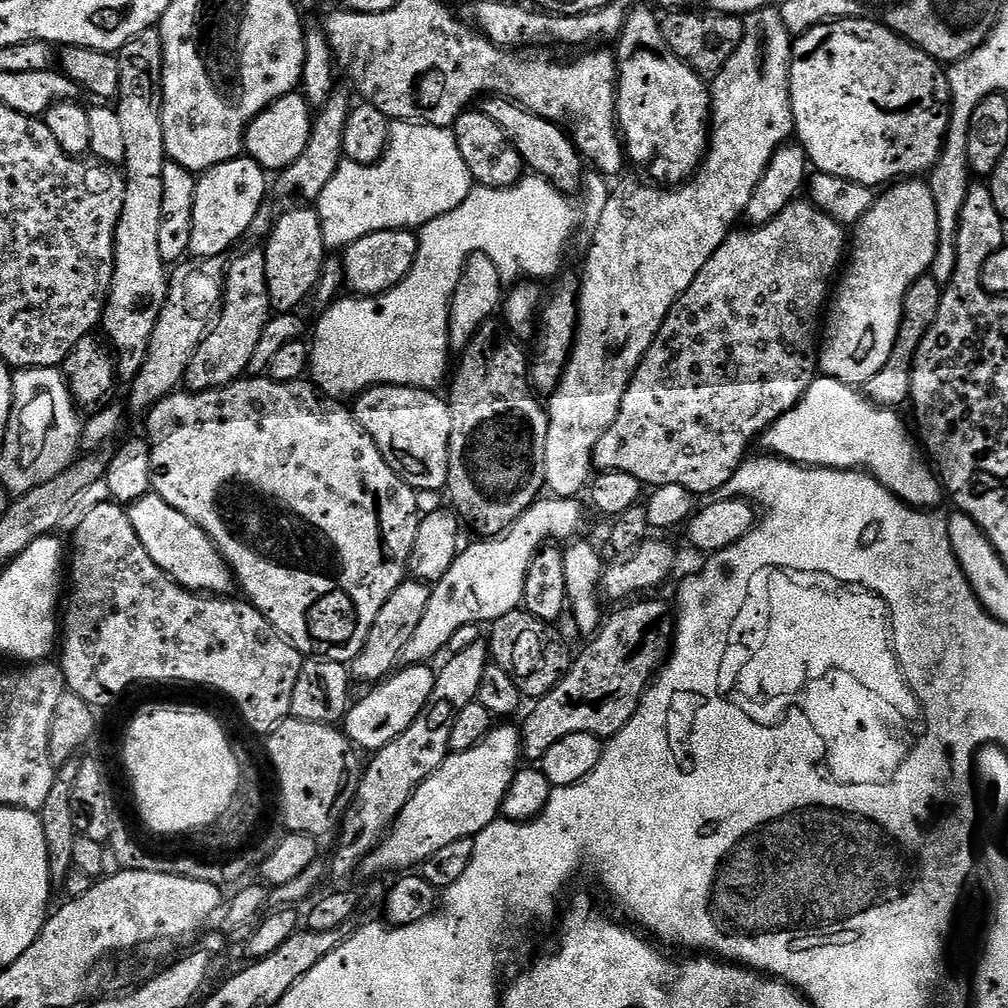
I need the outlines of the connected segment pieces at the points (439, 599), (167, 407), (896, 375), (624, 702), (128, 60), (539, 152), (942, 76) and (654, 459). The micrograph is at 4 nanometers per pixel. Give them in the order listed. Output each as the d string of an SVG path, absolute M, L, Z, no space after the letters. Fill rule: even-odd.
M541 498L535 504L523 512L523 514L513 522L512 527L502 536L495 538L480 538L463 549L457 555L456 561L446 570L442 579L435 581L431 585L432 593L430 602L426 606L426 614L422 617L422 622L418 625L418 630L414 630L414 638L406 645L406 650L402 657L405 665L419 664L431 661L431 656L436 656L463 628L468 628L471 624L491 625L498 618L506 614L517 611L524 603L524 587L526 586L526 574L530 562L546 542L568 542L577 535L576 531L584 524L584 512L580 509L579 499L562 500L559 498Z
M241 378L233 382L233 384L229 384L226 388L215 388L209 392L196 393L187 390L177 390L171 396L162 398L153 408L148 409L146 413L146 419L148 419L146 439L150 448L150 462L152 463L152 492L160 496L162 502L166 502L174 510L186 514L186 518L190 522L197 524L212 539L213 543L216 544L216 549L220 552L221 558L232 569L233 577L238 581L239 587L240 584L244 587L245 594L243 593L243 595L247 597L258 611L264 613L265 618L278 629L281 636L285 636L297 648L301 656L351 665L352 660L358 658L358 654L364 648L366 638L370 634L370 626L374 626L374 622L378 618L378 610L382 610L382 606L386 606L386 598L390 598L390 594L394 594L394 590L406 578L410 550L414 546L414 534L420 525L421 514L416 509L417 489L411 488L405 480L398 478L398 474L394 474L394 470L390 470L386 458L382 458L382 454L378 450L376 443L370 438L370 434L366 434L364 427L356 421L355 411L351 407L343 408L340 404L343 403L339 399L321 392L315 383L309 382L307 379L279 384L267 378Z
M932 275L919 276L912 283L910 290L904 295L904 313L900 319L900 329L896 335L896 345L892 348L890 358L874 378L870 378L866 385L866 395L877 408L899 409L899 404L908 404L912 395L912 367L918 354L918 346L922 346L922 338L934 326L940 313L940 298L942 286Z
M648 600L645 604L632 602L621 612L616 612L612 617L603 621L599 632L588 644L584 653L575 657L573 666L564 677L550 690L550 694L539 697L532 708L532 713L525 718L520 728L520 742L522 745L522 756L525 761L543 760L546 750L554 746L554 742L562 742L566 734L594 734L601 738L610 738L618 734L638 710L644 693L648 691L653 683L654 677L664 667L672 650L676 634L676 617L673 609L668 608L660 600Z
M147 28L142 30L142 34L130 38L130 42L120 48L116 61L120 94L114 107L126 141L126 158L122 165L124 201L116 227L116 265L112 288L104 304L102 329L114 357L117 377L121 381L131 382L142 370L148 343L168 293L166 265L158 254L158 222L162 220L162 170L168 154L162 130L164 55L159 31Z
M489 96L483 101L482 111L486 118L494 121L494 126L506 134L506 138L518 150L518 154L524 160L525 165L535 175L550 181L559 192L565 194L579 193L582 188L582 157L576 151L576 145L572 143L572 137L559 123L542 118L530 110L526 110L520 104L512 100L506 100L503 96Z
M864 19L833 20L830 24L814 26L814 30L795 37L792 41L792 65L788 81L790 82L790 98L792 99L794 136L808 156L811 167L816 172L834 174L838 178L846 178L850 182L865 184L867 188L876 190L881 186L888 186L905 178L923 177L936 167L940 160L940 152L944 148L944 140L948 137L950 97L945 69L933 56L926 55L922 49L914 47L911 42L902 39L898 33L891 32L887 24L883 22L875 24L872 20Z
M797 198L769 224L752 226L747 230L749 232L733 230L725 238L722 246L718 246L718 250L710 258L710 262L702 266L698 278L694 278L692 285L676 299L676 305L668 311L668 317L664 320L654 342L648 347L647 354L640 361L636 372L632 375L632 380L628 383L628 389L622 398L622 406L618 410L618 418L614 426L606 430L606 434L602 436L592 455L592 463L600 472L634 474L634 478L638 478L641 485L652 488L686 486L686 490L690 490L700 498L703 498L707 492L719 493L720 489L726 486L726 482L730 482L732 475L739 470L749 455L748 447L751 446L752 439L756 435L757 439L767 432L775 420L786 415L806 395L812 381L817 379L818 333L822 328L822 313L825 311L830 289L841 271L842 261L846 256L845 229L838 222L834 222L834 218L830 218L825 212L814 207L807 199Z

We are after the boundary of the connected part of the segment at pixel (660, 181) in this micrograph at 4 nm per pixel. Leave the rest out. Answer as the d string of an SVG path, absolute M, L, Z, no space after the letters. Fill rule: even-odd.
M636 8L633 12L631 9L624 17L624 28L620 31L618 43L615 45L617 48L614 48L616 58L616 123L622 137L623 147L626 149L627 159L631 163L633 160L638 167L645 168L648 171L649 178L652 179L649 181L660 186L679 186L693 179L700 165L704 163L710 139L710 88L705 81L700 79L699 74L690 65L683 64L674 54L674 50L670 50L670 46L660 29L661 23L661 17L659 15L656 17L648 8Z

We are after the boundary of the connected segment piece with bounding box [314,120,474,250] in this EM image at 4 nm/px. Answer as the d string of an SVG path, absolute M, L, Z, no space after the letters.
M395 121L388 129L388 148L376 164L344 160L322 190L314 207L320 215L325 249L349 248L358 238L382 230L418 230L426 222L462 206L474 181L452 128Z

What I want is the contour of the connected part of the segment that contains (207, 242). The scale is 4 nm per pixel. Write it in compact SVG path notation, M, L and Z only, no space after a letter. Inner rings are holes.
M241 154L235 160L208 169L197 179L194 194L194 226L190 230L189 253L201 261L223 257L231 244L249 235L258 210L270 192L270 176L258 161Z

